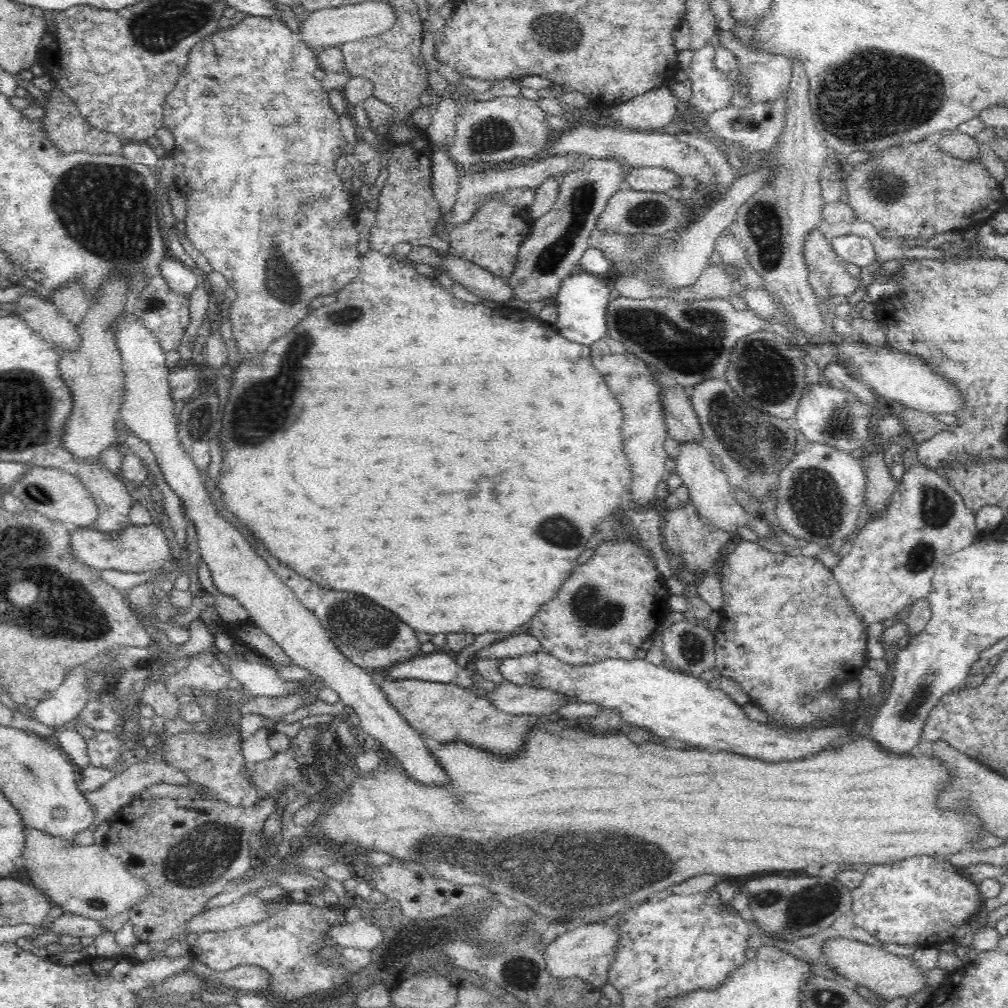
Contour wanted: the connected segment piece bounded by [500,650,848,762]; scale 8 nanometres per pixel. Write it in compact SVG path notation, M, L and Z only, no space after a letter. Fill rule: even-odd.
M542 650L522 656L500 659L500 672L505 680L514 684L555 690L561 696L567 696L570 703L590 702L590 704L599 704L602 709L617 710L625 727L643 726L659 740L676 738L676 740L685 742L691 748L725 751L739 756L766 760L766 762L804 758L808 754L814 754L814 752L826 748L834 738L848 734L848 730L844 726L824 726L824 728L814 728L814 730L808 730L808 732L806 730L788 732L780 726L774 726L774 728L766 726L766 724L777 724L771 721L767 723L752 721L744 713L742 705L736 704L730 696L719 688L712 689L700 677L684 674L681 671L671 671L666 664L654 664L646 658L632 660L607 658L594 664L573 665Z

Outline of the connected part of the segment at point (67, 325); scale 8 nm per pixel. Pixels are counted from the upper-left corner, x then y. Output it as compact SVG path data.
M36 294L23 295L15 301L14 314L26 321L40 337L60 352L74 352L80 348L81 337L76 326L57 310L52 301L44 301Z

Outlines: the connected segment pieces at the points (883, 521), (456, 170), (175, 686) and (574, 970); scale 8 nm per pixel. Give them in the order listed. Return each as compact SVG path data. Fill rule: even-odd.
M924 464L904 472L897 490L892 493L886 512L878 520L866 520L853 536L851 552L843 556L832 568L840 591L846 595L852 611L864 619L864 627L876 622L896 618L909 609L910 604L926 599L936 568L954 552L964 550L973 544L980 534L976 527L976 517L970 512L959 492L952 488L942 474Z
M447 150L433 153L431 161L433 193L443 216L456 202L461 169Z
M204 651L196 658L188 659L181 668L178 668L177 673L167 678L164 686L172 695L188 691L191 687L207 693L235 693L239 689L237 679L230 675L224 664L216 657L216 653L211 651Z
M614 920L600 921L597 923L586 923L585 925L574 926L572 930L568 930L554 939L544 952L544 959L546 959L546 968L550 971L550 976L559 979L572 978L577 976L584 982L596 987L602 987L608 983L608 968L612 964L612 960L616 958L616 946L618 946L618 924Z

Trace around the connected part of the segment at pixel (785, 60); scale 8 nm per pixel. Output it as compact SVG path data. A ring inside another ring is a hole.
M720 30L720 43L724 48L730 50L739 60L739 68L733 72L734 79L739 82L744 81L744 84L750 86L749 94L746 95L753 98L753 104L757 102L765 102L776 100L783 92L787 92L792 81L793 66L790 58L782 53L766 53L754 52L748 48L746 44L740 42L738 37L730 31Z

